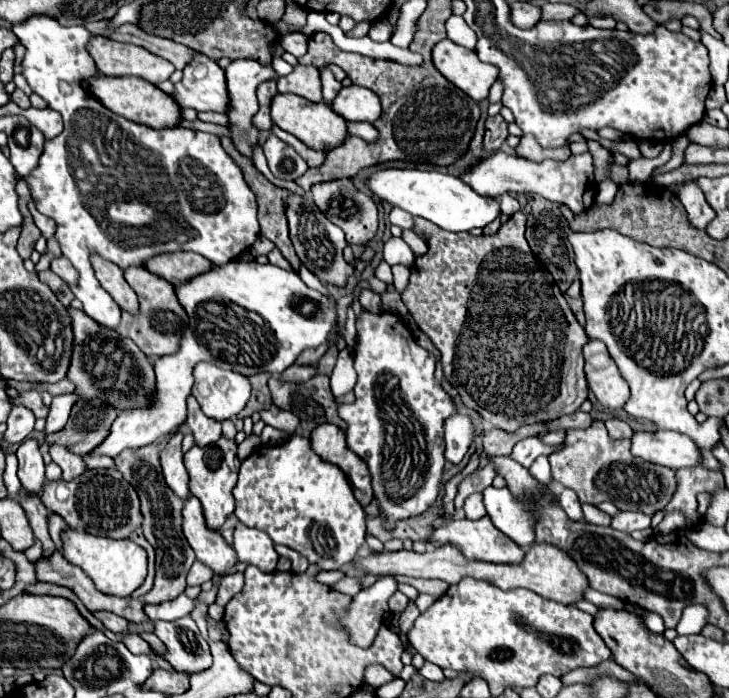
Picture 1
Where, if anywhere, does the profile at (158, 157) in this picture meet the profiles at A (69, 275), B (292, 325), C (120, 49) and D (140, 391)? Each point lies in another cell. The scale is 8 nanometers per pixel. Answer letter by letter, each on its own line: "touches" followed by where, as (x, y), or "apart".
A: touches (74, 268)
B: touches (228, 262)
C: touches (92, 56)
D: touches (96, 320)

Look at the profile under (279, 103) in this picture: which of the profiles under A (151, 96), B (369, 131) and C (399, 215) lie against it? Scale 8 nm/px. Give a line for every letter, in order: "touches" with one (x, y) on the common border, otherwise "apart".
A: apart
B: touches (348, 129)
C: apart

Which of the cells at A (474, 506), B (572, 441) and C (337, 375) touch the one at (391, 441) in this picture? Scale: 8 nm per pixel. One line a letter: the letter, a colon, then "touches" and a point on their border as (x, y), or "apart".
A: apart
B: apart
C: touches (354, 370)

